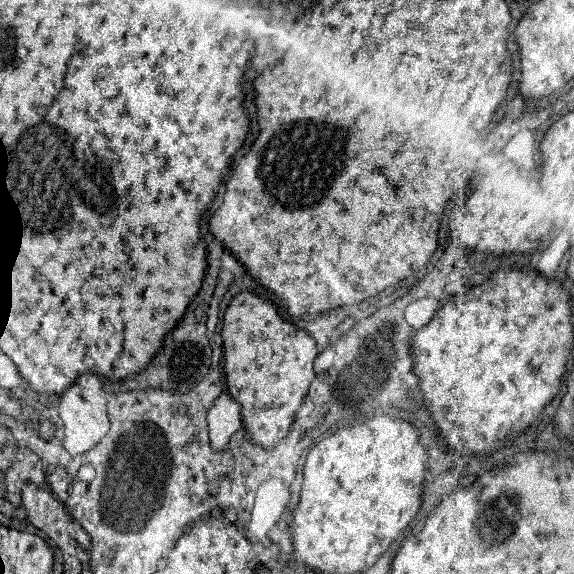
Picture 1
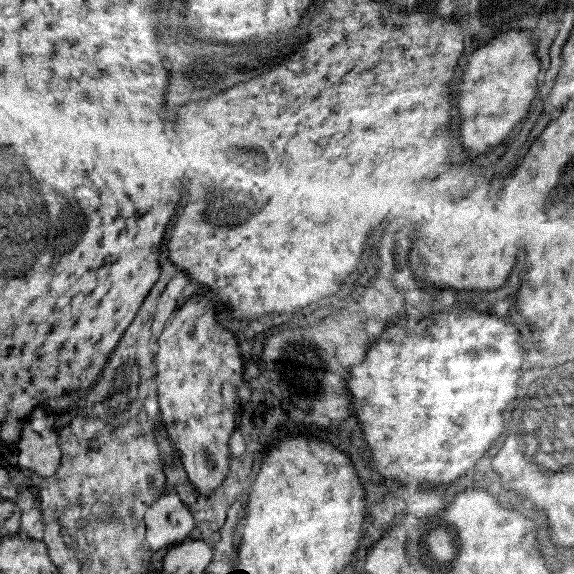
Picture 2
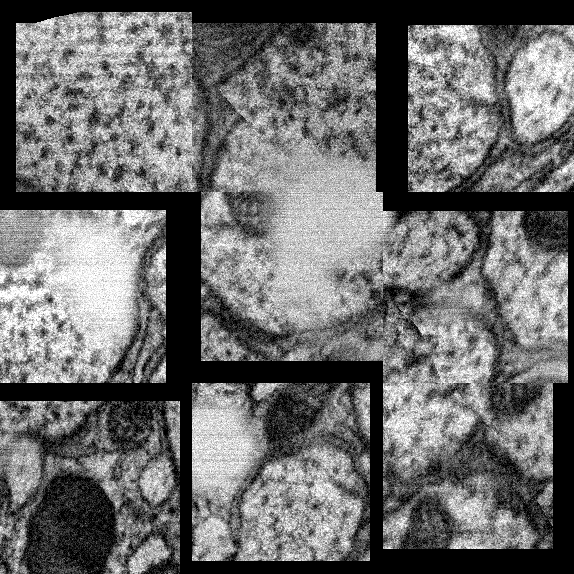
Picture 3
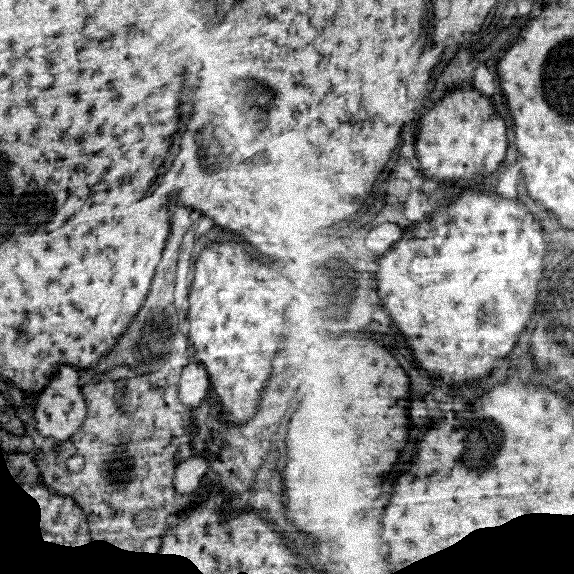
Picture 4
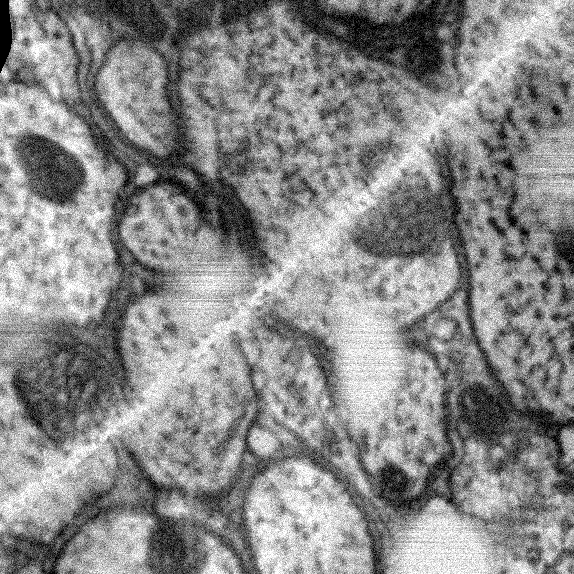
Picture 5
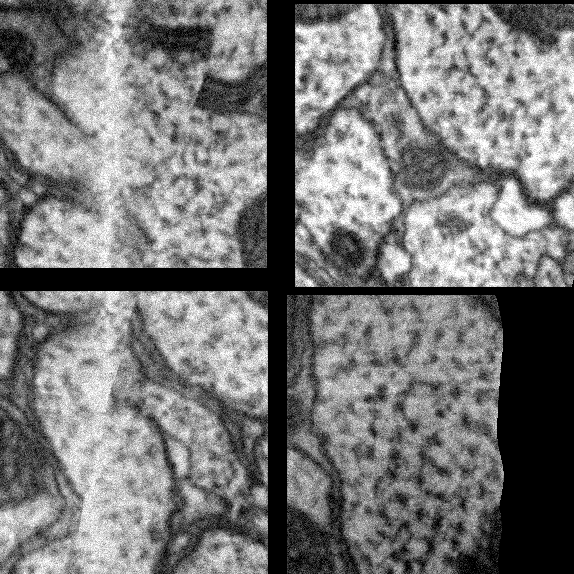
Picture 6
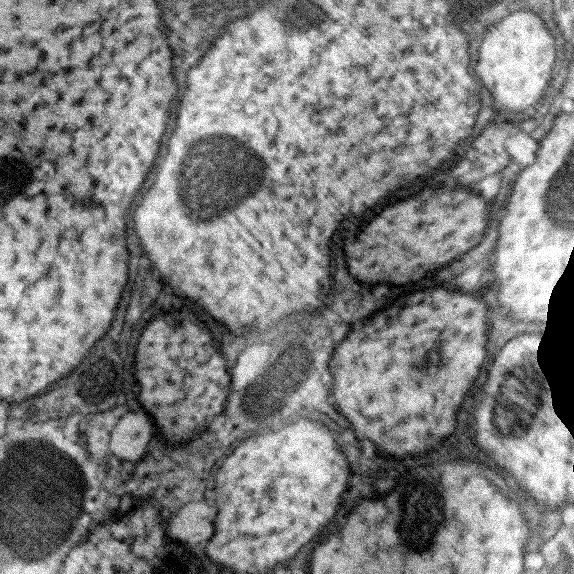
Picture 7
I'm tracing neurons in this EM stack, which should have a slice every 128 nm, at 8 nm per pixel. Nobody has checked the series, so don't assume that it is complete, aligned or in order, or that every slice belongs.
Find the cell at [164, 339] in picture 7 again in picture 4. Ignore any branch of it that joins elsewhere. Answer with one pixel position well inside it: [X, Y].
[236, 304]

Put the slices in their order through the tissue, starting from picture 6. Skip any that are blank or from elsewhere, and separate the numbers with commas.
6, 5, 2, 4, 1, 3, 7

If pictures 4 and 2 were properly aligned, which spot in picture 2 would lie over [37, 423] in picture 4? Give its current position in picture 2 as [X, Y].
[15, 457]

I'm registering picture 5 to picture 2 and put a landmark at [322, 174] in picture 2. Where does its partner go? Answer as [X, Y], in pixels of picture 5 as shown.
[280, 162]

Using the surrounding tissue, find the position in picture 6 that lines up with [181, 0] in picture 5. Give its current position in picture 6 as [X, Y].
[41, 8]

